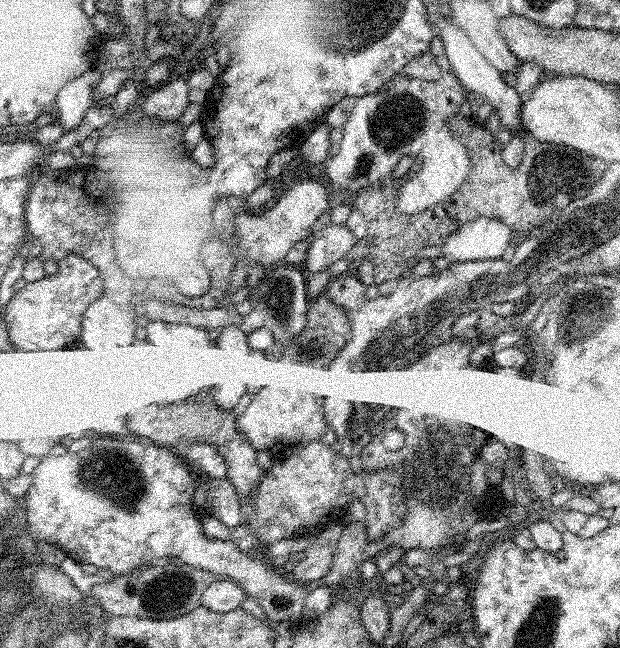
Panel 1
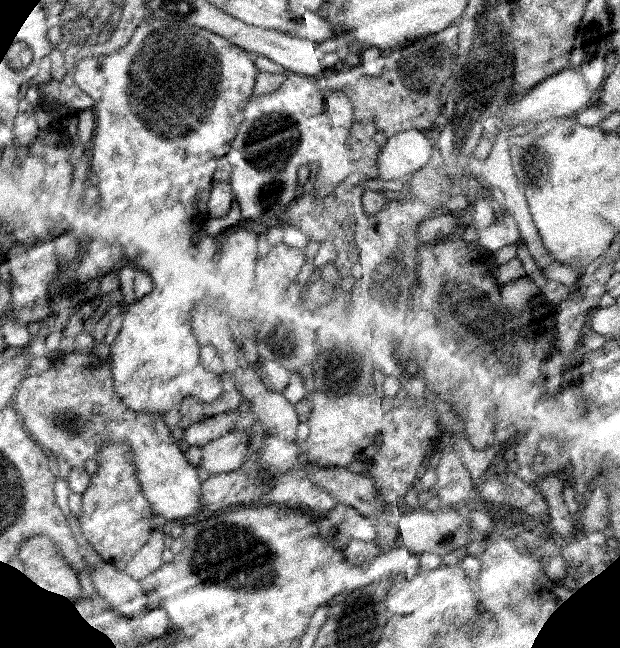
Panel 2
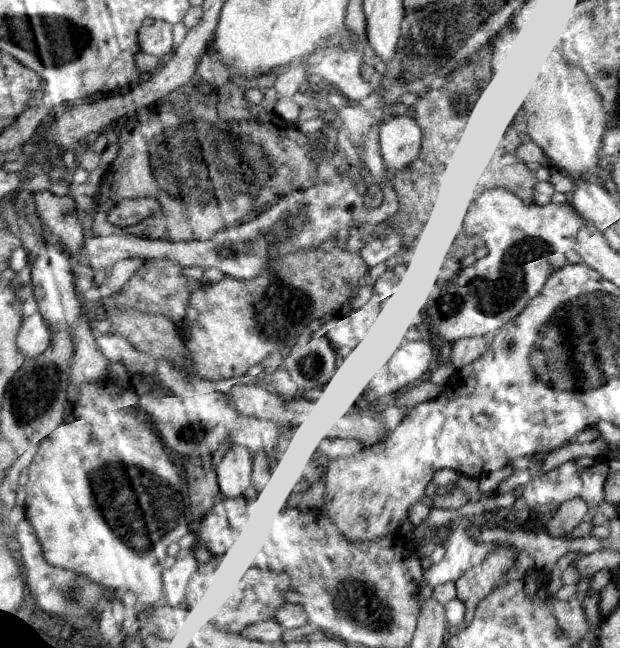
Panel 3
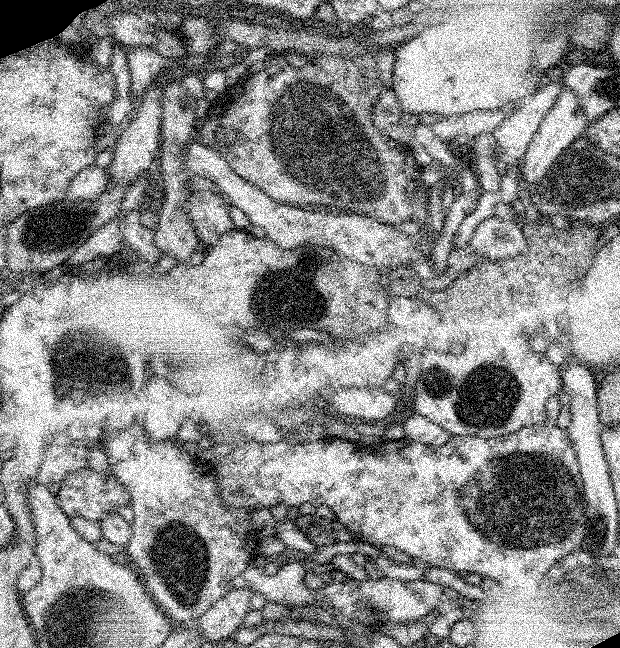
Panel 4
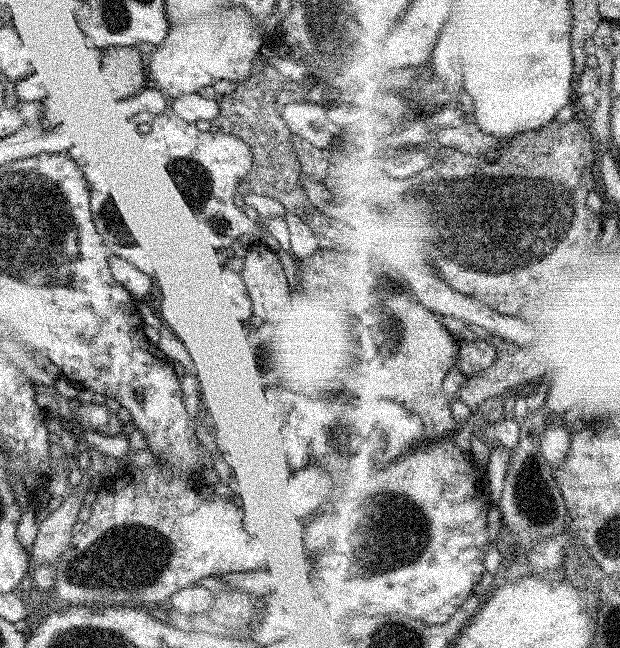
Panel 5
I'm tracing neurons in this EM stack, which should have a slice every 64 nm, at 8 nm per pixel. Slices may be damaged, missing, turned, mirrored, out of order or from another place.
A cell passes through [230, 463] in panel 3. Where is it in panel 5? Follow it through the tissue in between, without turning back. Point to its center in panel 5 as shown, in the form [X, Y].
[306, 490]

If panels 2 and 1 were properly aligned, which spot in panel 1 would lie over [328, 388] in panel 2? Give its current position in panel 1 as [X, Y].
[290, 356]

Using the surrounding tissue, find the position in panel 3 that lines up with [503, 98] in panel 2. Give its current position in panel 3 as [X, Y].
[403, 33]

